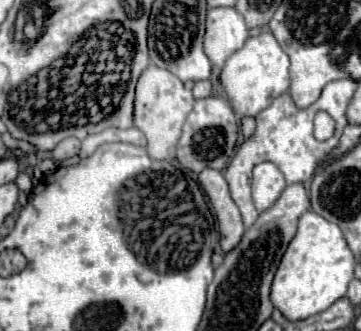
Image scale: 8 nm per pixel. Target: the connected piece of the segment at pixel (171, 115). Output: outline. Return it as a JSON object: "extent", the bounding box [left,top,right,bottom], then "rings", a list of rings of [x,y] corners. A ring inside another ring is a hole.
{"extent":[134,66,194,160],"rings":[[[148,66],[138,84],[136,84],[136,100],[134,100],[134,124],[138,130],[146,134],[148,140],[148,152],[154,160],[176,160],[176,144],[180,140],[182,124],[194,106],[194,96],[190,90],[184,90],[184,84],[164,68]]]}

